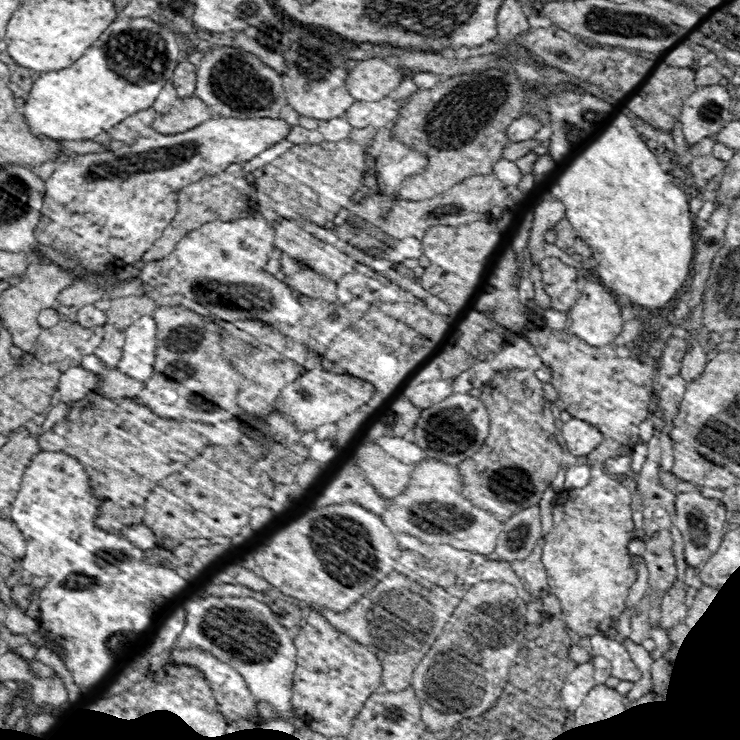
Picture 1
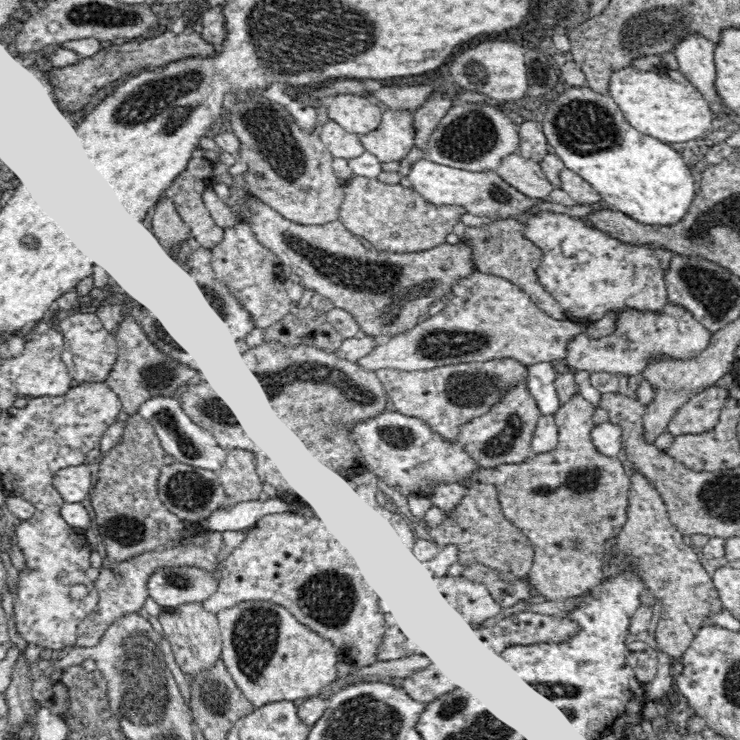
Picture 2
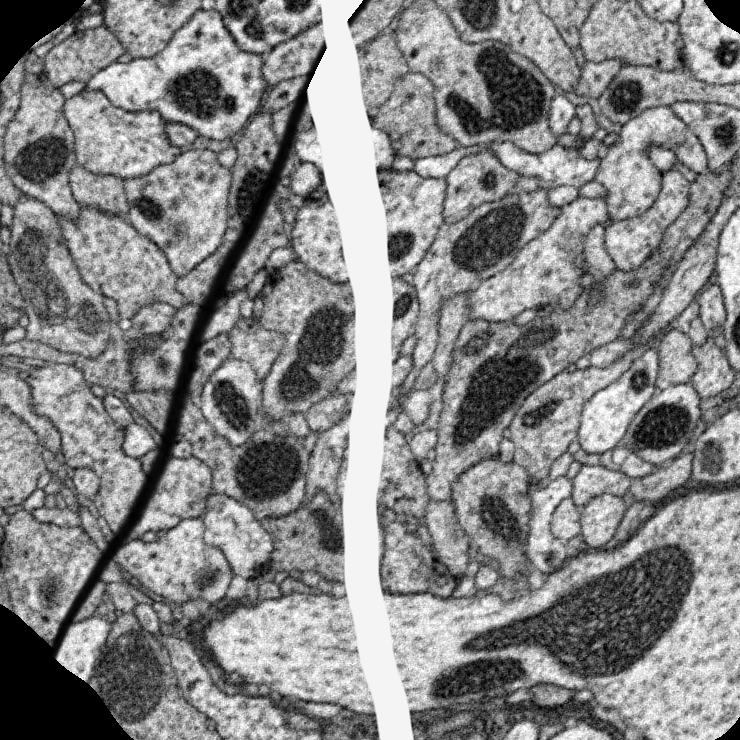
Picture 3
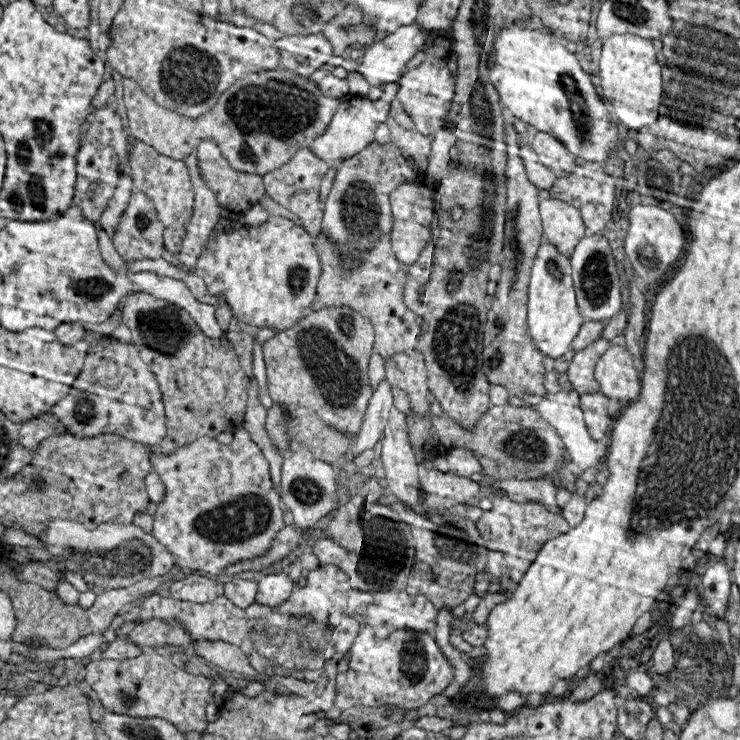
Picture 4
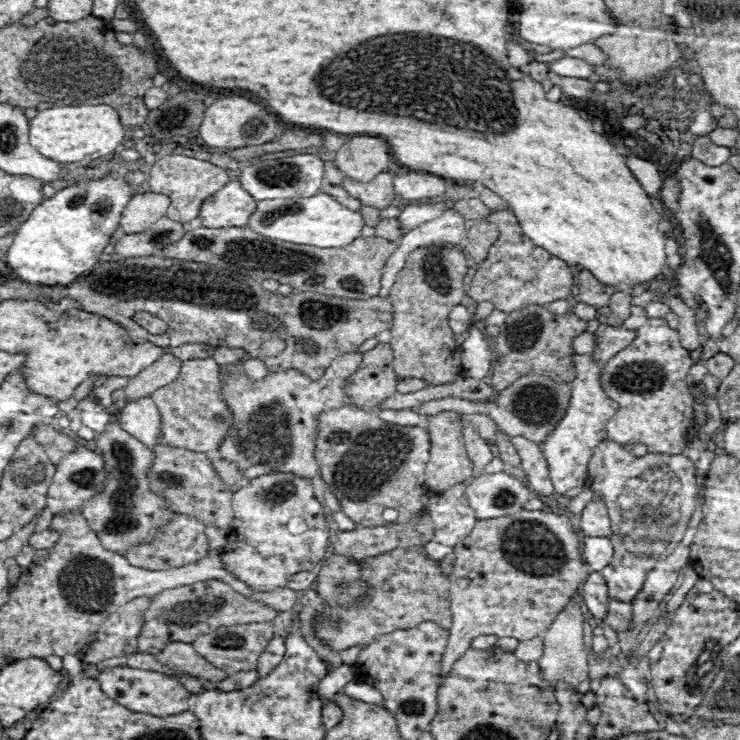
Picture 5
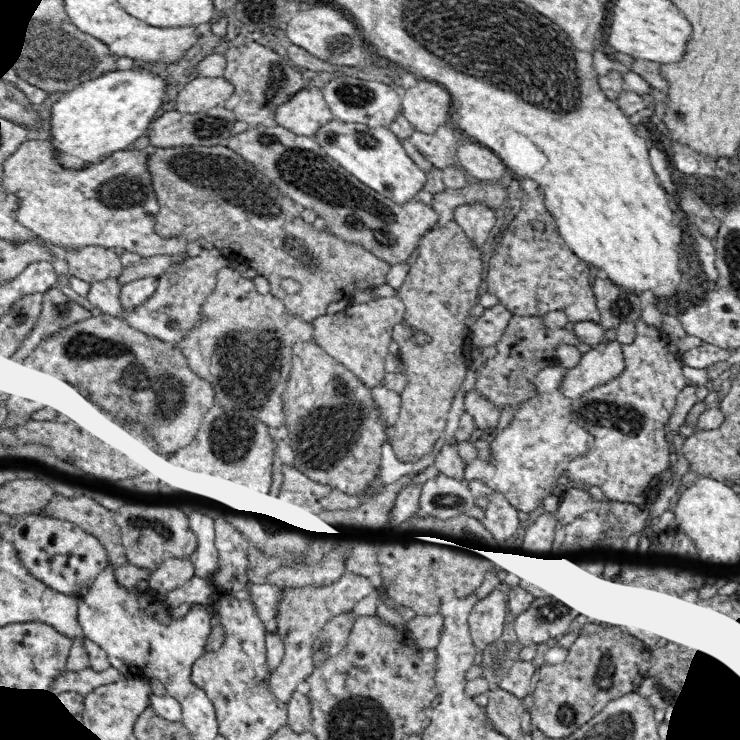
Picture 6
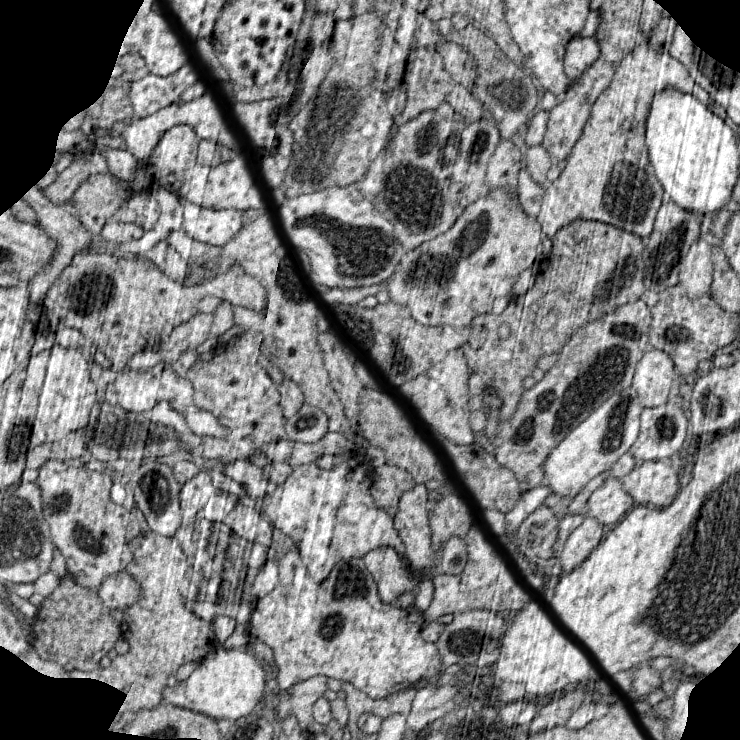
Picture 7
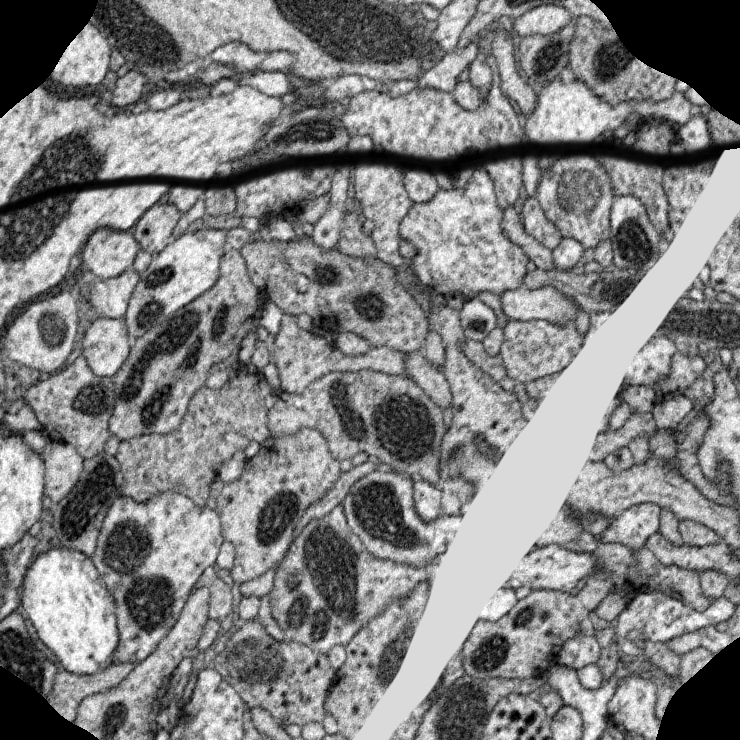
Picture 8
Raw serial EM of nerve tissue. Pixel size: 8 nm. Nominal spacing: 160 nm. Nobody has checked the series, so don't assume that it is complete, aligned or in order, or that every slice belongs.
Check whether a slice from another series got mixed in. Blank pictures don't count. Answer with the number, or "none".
none

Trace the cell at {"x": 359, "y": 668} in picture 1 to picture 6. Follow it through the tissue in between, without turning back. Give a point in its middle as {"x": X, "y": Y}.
{"x": 235, "y": 679}

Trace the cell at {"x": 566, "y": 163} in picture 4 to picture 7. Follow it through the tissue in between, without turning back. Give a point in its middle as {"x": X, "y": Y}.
{"x": 695, "y": 276}

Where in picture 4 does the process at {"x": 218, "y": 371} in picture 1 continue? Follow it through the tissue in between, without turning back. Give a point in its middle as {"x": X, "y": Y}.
{"x": 295, "y": 184}

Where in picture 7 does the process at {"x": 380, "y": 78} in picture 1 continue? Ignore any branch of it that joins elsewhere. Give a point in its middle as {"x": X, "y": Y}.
{"x": 655, "y": 481}

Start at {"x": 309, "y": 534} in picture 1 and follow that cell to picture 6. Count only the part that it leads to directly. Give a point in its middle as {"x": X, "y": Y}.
{"x": 301, "y": 615}

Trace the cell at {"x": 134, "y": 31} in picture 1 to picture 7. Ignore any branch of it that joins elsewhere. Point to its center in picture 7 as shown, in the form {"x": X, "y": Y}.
{"x": 693, "y": 153}

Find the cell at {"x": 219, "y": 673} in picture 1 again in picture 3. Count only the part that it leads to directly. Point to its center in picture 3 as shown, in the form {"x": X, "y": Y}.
{"x": 144, "y": 24}

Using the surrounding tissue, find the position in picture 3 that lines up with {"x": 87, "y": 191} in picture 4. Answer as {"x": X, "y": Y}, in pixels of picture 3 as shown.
{"x": 299, "y": 41}

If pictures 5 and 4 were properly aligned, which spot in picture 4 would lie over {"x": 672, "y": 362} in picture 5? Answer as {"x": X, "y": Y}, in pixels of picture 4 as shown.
{"x": 427, "y": 683}

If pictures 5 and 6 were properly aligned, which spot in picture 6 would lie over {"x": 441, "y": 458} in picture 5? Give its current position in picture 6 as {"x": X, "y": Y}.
{"x": 414, "y": 437}

